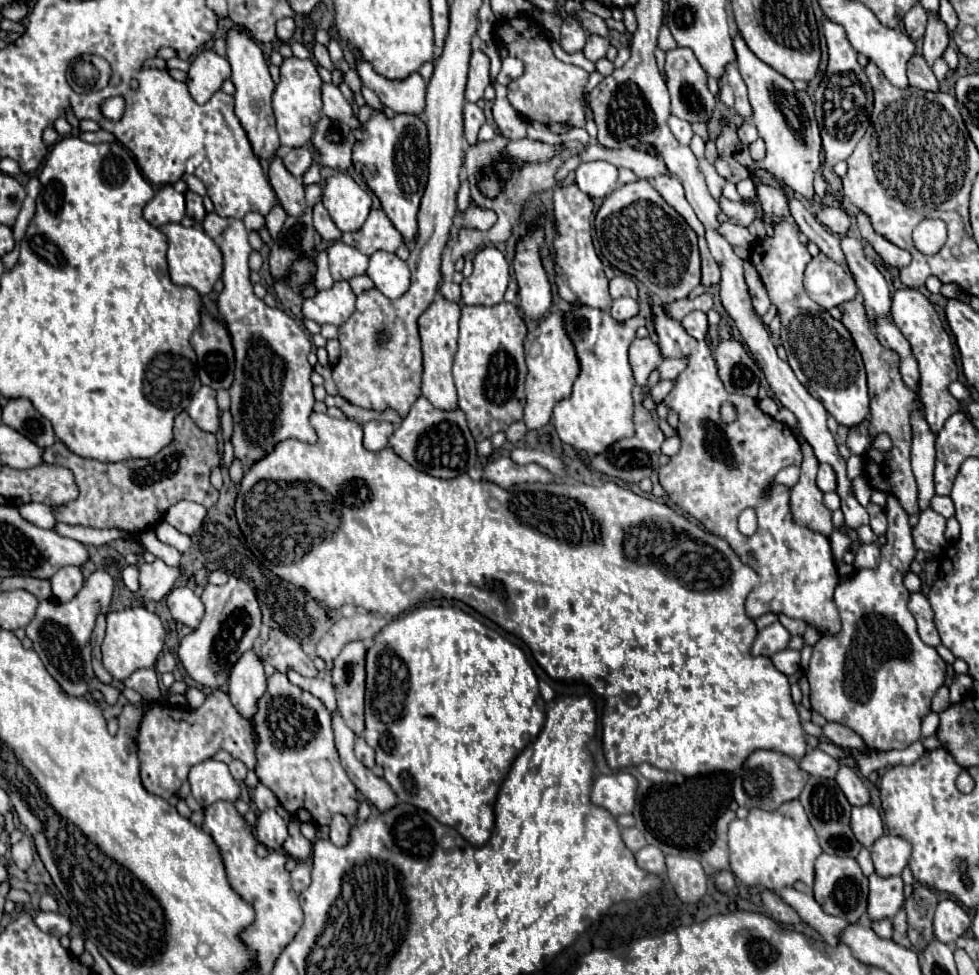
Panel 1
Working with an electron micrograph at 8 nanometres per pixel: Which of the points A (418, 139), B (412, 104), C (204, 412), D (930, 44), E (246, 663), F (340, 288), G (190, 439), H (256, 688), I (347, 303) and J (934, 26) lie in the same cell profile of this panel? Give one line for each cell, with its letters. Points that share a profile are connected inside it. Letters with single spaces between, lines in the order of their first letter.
A
B
C
D J
E H
F I
G

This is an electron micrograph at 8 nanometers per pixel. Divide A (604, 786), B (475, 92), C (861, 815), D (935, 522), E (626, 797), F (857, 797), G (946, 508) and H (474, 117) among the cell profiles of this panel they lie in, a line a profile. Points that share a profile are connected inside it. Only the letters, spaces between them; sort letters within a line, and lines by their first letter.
A E
B
C
D
F
G
H

